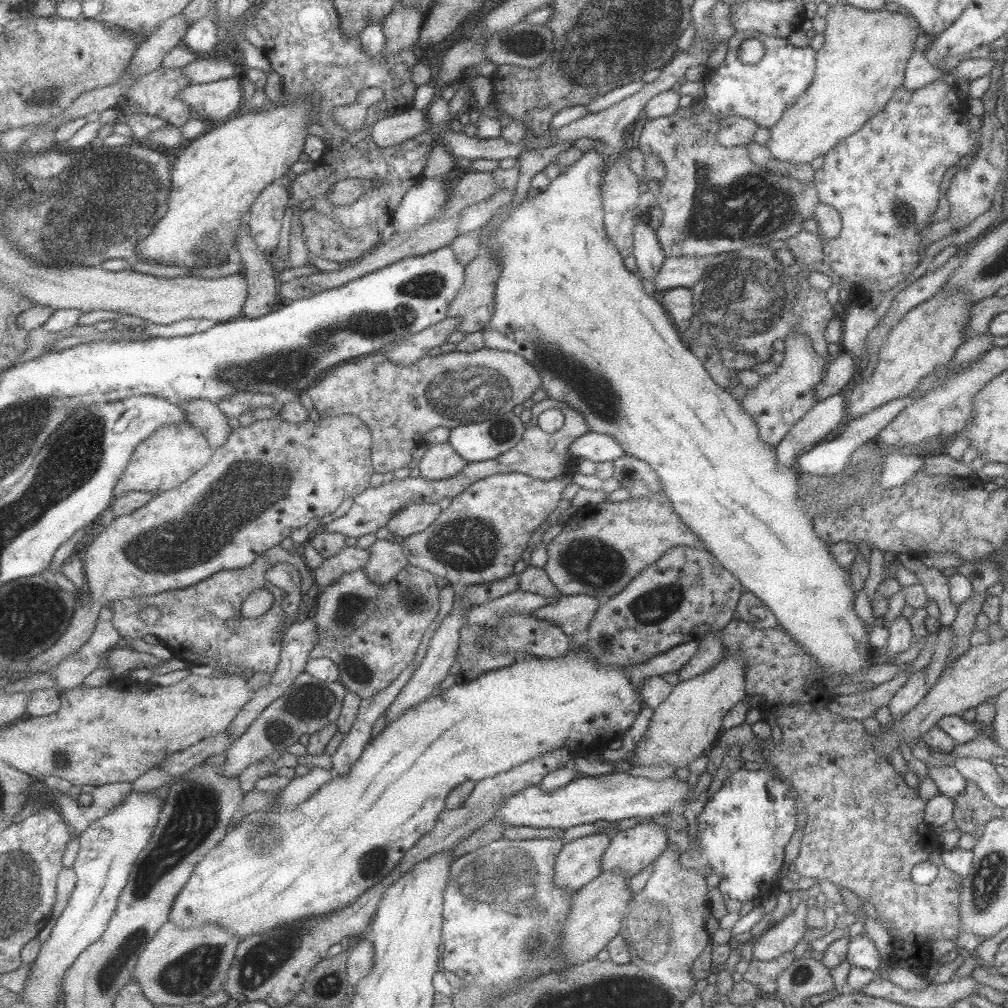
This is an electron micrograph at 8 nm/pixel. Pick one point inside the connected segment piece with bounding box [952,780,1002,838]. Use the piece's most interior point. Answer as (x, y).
(972, 810)

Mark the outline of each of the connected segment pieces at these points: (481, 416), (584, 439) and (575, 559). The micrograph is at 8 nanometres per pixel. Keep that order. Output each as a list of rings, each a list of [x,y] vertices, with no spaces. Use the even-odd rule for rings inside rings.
[[[489,347],[482,348],[473,352],[459,352],[457,350],[450,353],[441,353],[440,355],[424,356],[417,364],[411,364],[409,366],[398,365],[388,359],[388,356],[384,352],[367,354],[359,356],[355,359],[349,360],[346,363],[340,363],[334,366],[325,374],[322,381],[317,385],[311,387],[307,392],[311,394],[314,407],[318,411],[321,418],[323,417],[337,417],[343,415],[353,415],[361,418],[361,421],[367,422],[367,425],[371,428],[371,433],[374,434],[374,446],[373,446],[373,461],[374,468],[377,473],[387,474],[393,473],[397,469],[408,468],[409,464],[413,462],[413,448],[423,444],[423,438],[425,434],[429,434],[431,430],[435,428],[445,427],[449,430],[467,424],[476,424],[479,421],[491,420],[492,417],[497,417],[499,414],[507,414],[507,412],[513,411],[515,406],[519,404],[523,405],[523,402],[530,400],[531,396],[535,394],[535,391],[542,387],[542,377],[535,368],[535,365],[527,360],[524,356],[517,354],[516,352],[500,351],[499,349],[492,349]]]
[[[589,432],[570,445],[570,456],[599,462],[613,461],[624,456],[623,450],[611,436]]]
[[[656,492],[651,496],[644,496],[643,498],[629,498],[626,500],[622,500],[621,502],[612,502],[611,501],[602,501],[600,503],[596,503],[594,505],[590,505],[584,509],[581,509],[580,512],[576,512],[573,514],[564,524],[563,528],[561,528],[561,533],[557,534],[547,546],[546,548],[546,563],[543,566],[546,575],[549,577],[549,580],[556,586],[559,594],[561,595],[589,595],[597,597],[600,601],[598,602],[598,606],[605,604],[607,599],[610,599],[613,595],[616,595],[618,592],[621,592],[622,588],[625,588],[629,581],[632,578],[637,576],[637,573],[645,568],[647,565],[653,564],[669,547],[675,546],[683,546],[683,547],[701,547],[702,542],[695,537],[689,531],[688,526],[681,522],[681,519],[675,514],[672,505],[669,502],[668,497],[663,492]]]

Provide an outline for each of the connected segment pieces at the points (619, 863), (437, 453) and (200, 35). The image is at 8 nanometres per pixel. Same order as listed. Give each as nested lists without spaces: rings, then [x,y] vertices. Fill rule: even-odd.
[[[637,823],[632,828],[617,831],[611,835],[601,857],[601,870],[611,872],[613,868],[632,878],[653,863],[668,845],[666,830],[656,823]]]
[[[451,442],[427,447],[420,460],[420,476],[427,480],[443,480],[459,475],[469,462],[455,451]]]
[[[213,16],[201,18],[190,27],[181,44],[187,46],[197,55],[212,55],[218,43],[218,26]]]

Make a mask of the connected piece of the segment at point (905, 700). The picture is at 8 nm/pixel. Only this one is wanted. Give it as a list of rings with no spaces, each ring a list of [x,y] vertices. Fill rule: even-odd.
[[[923,670],[908,675],[906,682],[895,691],[889,700],[888,709],[893,718],[898,719],[904,715],[915,703],[920,701],[920,698],[927,694],[928,686],[925,683]]]

